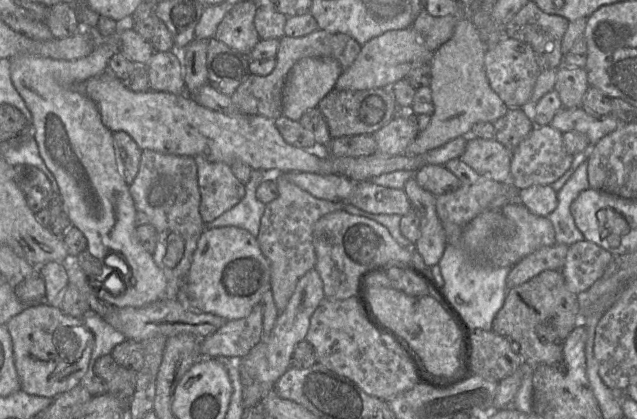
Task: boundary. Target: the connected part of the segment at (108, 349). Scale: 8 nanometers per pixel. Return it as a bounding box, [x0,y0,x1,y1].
[80,314,126,387]

